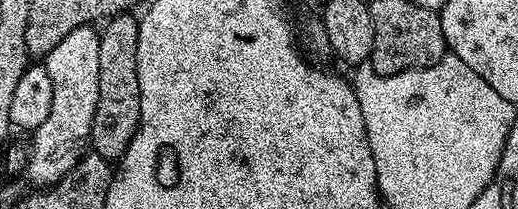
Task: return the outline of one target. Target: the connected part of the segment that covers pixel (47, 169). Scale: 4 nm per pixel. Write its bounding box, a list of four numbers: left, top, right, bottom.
[26,25,100,188]

